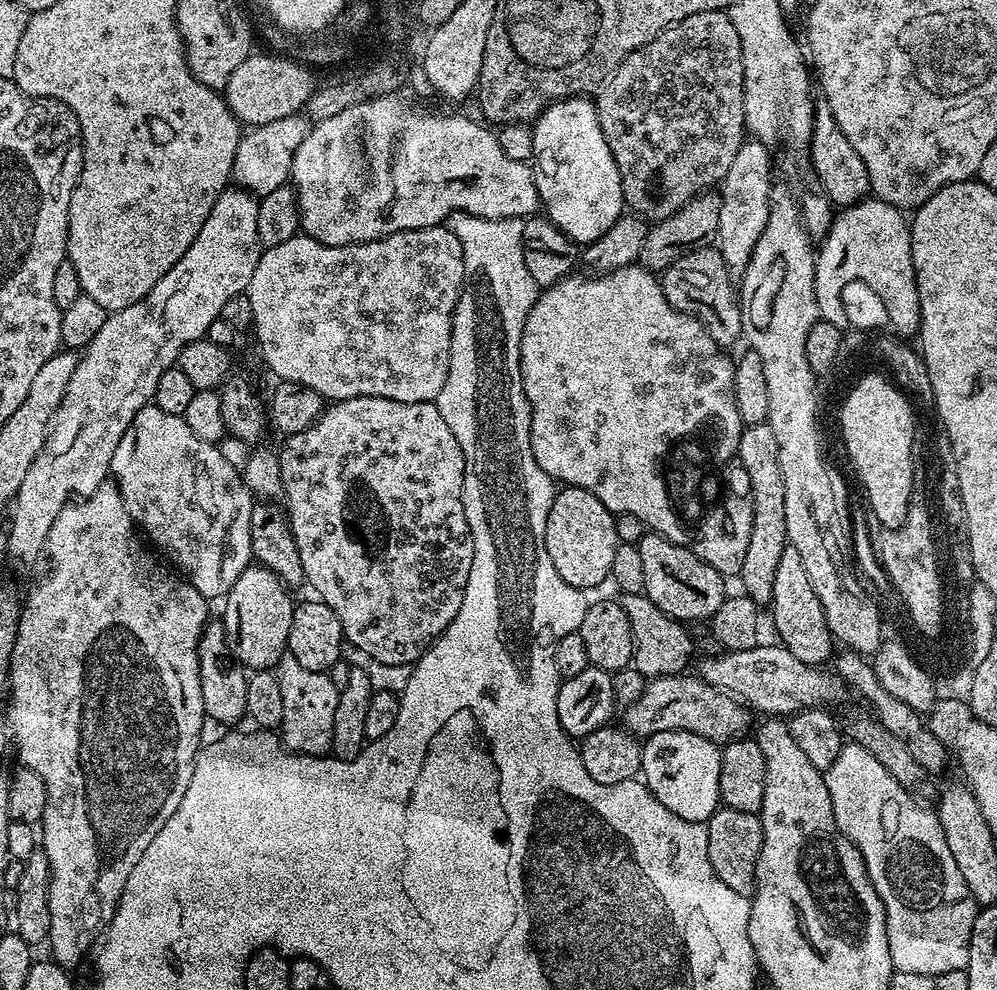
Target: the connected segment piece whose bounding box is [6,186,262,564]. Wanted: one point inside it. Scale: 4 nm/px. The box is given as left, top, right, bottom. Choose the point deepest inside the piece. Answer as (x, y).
(116, 375)

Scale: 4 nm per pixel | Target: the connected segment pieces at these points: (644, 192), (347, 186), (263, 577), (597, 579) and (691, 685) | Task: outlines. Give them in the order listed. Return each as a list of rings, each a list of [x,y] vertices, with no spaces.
[[[727,11],[703,12],[690,14],[682,22],[666,29],[654,42],[634,50],[618,66],[618,70],[600,85],[594,96],[598,122],[602,126],[602,134],[610,146],[610,154],[614,154],[614,162],[618,166],[618,174],[622,178],[624,203],[639,219],[645,222],[659,222],[670,218],[686,202],[690,202],[701,192],[715,189],[721,180],[726,178],[726,170],[734,162],[738,150],[744,145],[746,129],[744,127],[744,71],[742,70],[742,46],[738,42],[738,30],[734,30],[734,22],[730,22]]]
[[[391,92],[385,96],[371,97],[363,100],[361,104],[350,105],[346,110],[342,110],[342,114],[327,116],[325,119],[328,124],[318,120],[309,127],[306,138],[294,154],[290,177],[291,187],[296,193],[296,204],[300,207],[300,232],[303,235],[312,236],[326,246],[346,246],[379,240],[380,237],[395,232],[416,232],[419,228],[434,228],[443,225],[455,212],[465,212],[471,216],[491,220],[506,218],[524,220],[541,211],[542,205],[536,189],[536,173],[533,165],[522,160],[506,158],[499,135],[491,127],[485,126],[479,119],[471,120],[468,116],[443,116],[440,112],[427,112],[422,105],[415,104],[410,97],[404,95],[400,92]]]
[[[249,566],[238,574],[238,582],[223,597],[224,613],[222,619],[226,630],[226,642],[230,642],[230,650],[239,664],[252,672],[275,669],[276,663],[286,655],[290,638],[290,622],[294,607],[293,593],[284,587],[284,583],[270,570],[259,566]]]
[[[564,486],[557,491],[556,496],[552,499],[550,514],[546,518],[546,554],[550,554],[550,562],[554,562],[554,570],[562,574],[562,582],[581,590],[596,588],[603,580],[607,581],[612,575],[614,566],[614,550],[620,543],[616,533],[616,516],[590,490],[585,488],[573,488]]]
[[[673,674],[649,679],[642,690],[642,698],[623,709],[623,727],[637,738],[647,738],[670,730],[693,732],[717,746],[743,737],[753,713],[730,693],[710,686],[699,675],[688,675]]]

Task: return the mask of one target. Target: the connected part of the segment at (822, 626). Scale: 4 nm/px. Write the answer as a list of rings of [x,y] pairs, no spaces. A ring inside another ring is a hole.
[[[791,546],[782,550],[782,558],[778,560],[778,570],[774,576],[772,591],[772,624],[776,627],[779,643],[798,662],[806,662],[813,666],[824,666],[833,659],[834,637],[826,622],[826,614],[822,610],[822,602],[818,602],[818,594],[814,594],[814,586],[810,586],[810,574],[806,574],[806,566],[798,550]]]

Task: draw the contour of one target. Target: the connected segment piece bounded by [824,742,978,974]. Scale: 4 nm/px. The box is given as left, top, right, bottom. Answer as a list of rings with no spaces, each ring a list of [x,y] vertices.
[[[851,742],[845,743],[844,749],[842,749],[838,754],[838,758],[834,758],[834,766],[830,766],[826,769],[824,781],[830,790],[830,802],[834,806],[834,820],[838,826],[838,830],[862,854],[870,882],[874,886],[874,890],[878,894],[878,898],[882,898],[882,906],[886,910],[886,938],[890,942],[890,958],[892,959],[893,969],[898,972],[905,972],[906,974],[946,974],[947,972],[965,971],[968,966],[970,934],[972,933],[972,927],[976,921],[978,905],[976,901],[968,895],[966,882],[962,882],[962,874],[958,871],[958,862],[954,862],[954,858],[950,854],[950,850],[946,846],[946,842],[943,838],[937,838],[937,821],[929,818],[925,824],[920,824],[913,830],[912,836],[900,836],[899,830],[896,829],[896,827],[900,824],[900,815],[902,815],[903,812],[911,810],[913,801],[905,798],[906,793],[904,789],[898,786],[898,782],[890,773],[888,773],[886,766],[882,766],[882,762],[878,762],[874,758],[874,754],[870,754],[860,744],[854,744]]]

